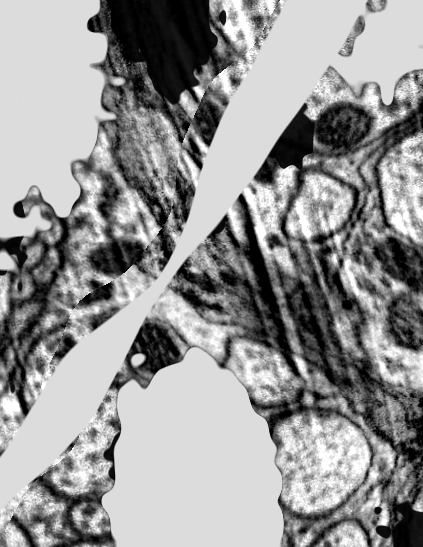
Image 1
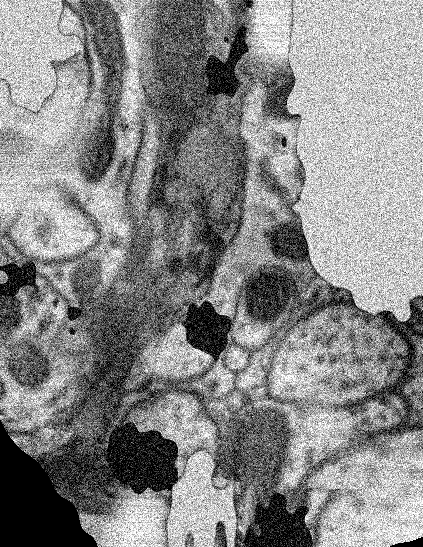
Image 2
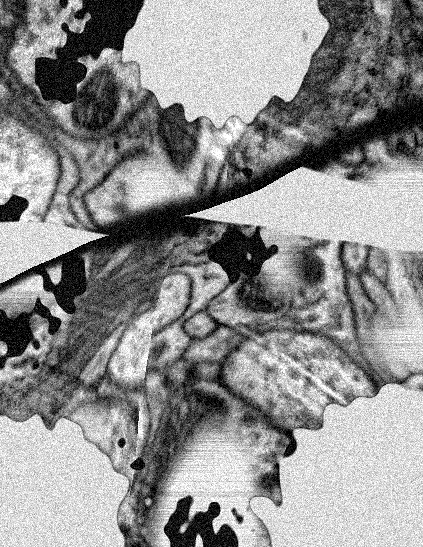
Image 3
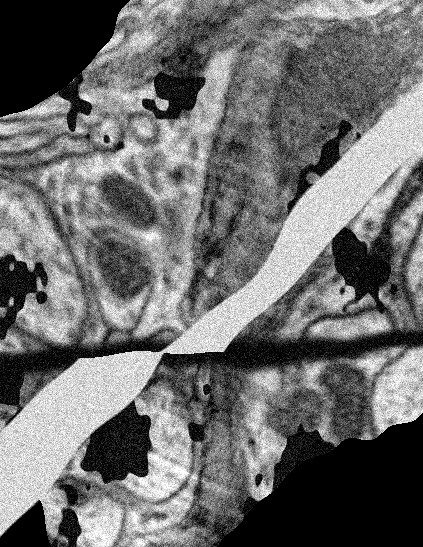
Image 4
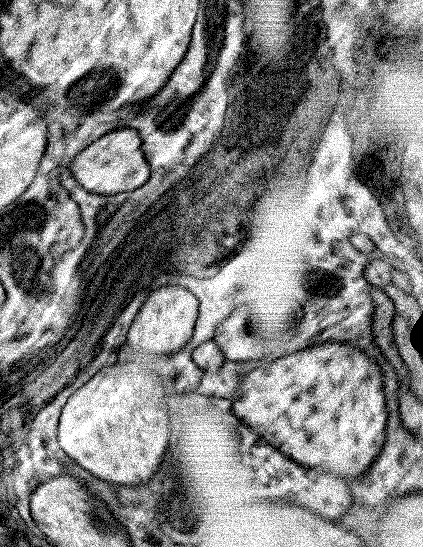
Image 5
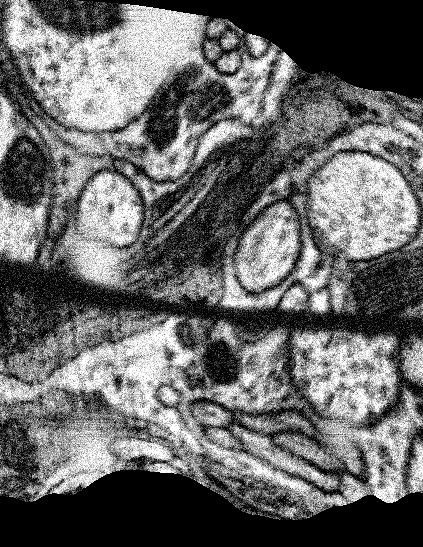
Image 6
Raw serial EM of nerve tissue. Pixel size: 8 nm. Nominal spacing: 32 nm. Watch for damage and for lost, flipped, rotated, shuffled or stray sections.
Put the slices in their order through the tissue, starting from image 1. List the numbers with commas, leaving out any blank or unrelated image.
1, 2, 3, 4, 5, 6

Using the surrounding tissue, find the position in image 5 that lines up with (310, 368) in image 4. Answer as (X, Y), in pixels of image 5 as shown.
(51, 235)

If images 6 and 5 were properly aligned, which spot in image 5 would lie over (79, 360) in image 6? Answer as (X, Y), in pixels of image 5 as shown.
(322, 146)

